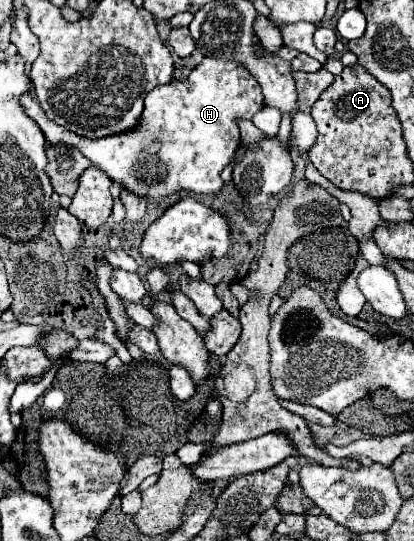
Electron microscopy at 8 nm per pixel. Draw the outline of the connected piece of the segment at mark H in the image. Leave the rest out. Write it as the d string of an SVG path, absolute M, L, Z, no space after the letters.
M210 55L192 69L186 81L172 79L168 85L154 87L144 101L138 125L124 133L100 139L82 137L50 121L32 91L22 93L20 103L26 115L38 123L50 145L80 149L112 181L136 197L154 203L174 193L216 195L222 189L220 171L240 147L238 119L250 119L264 107L260 83L240 61L224 61Z

